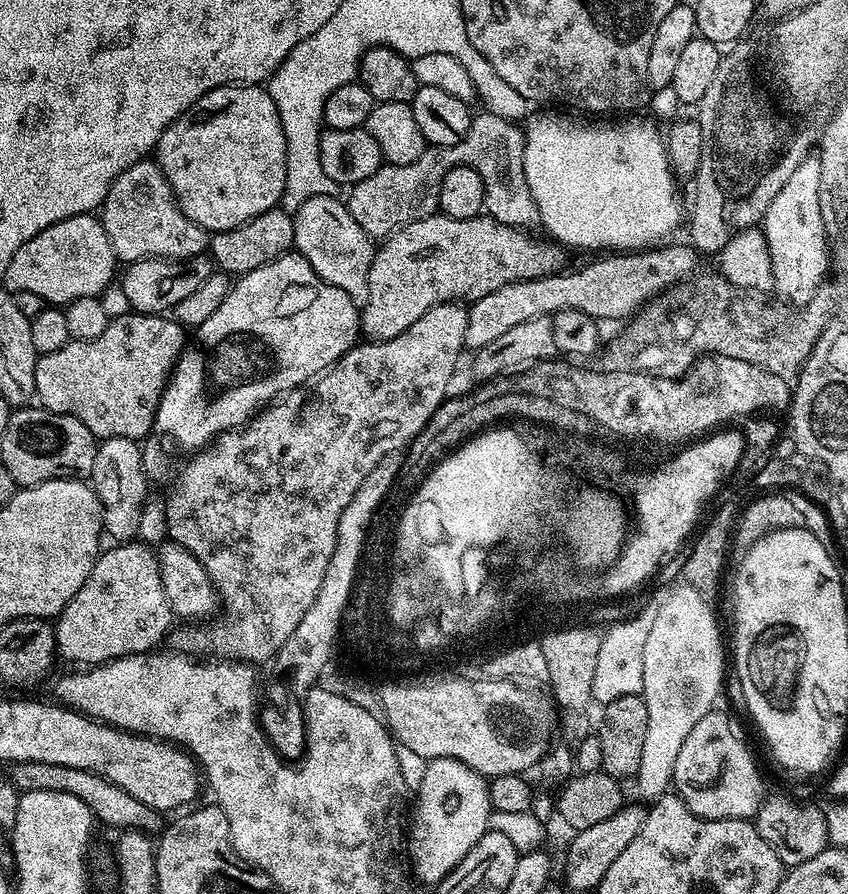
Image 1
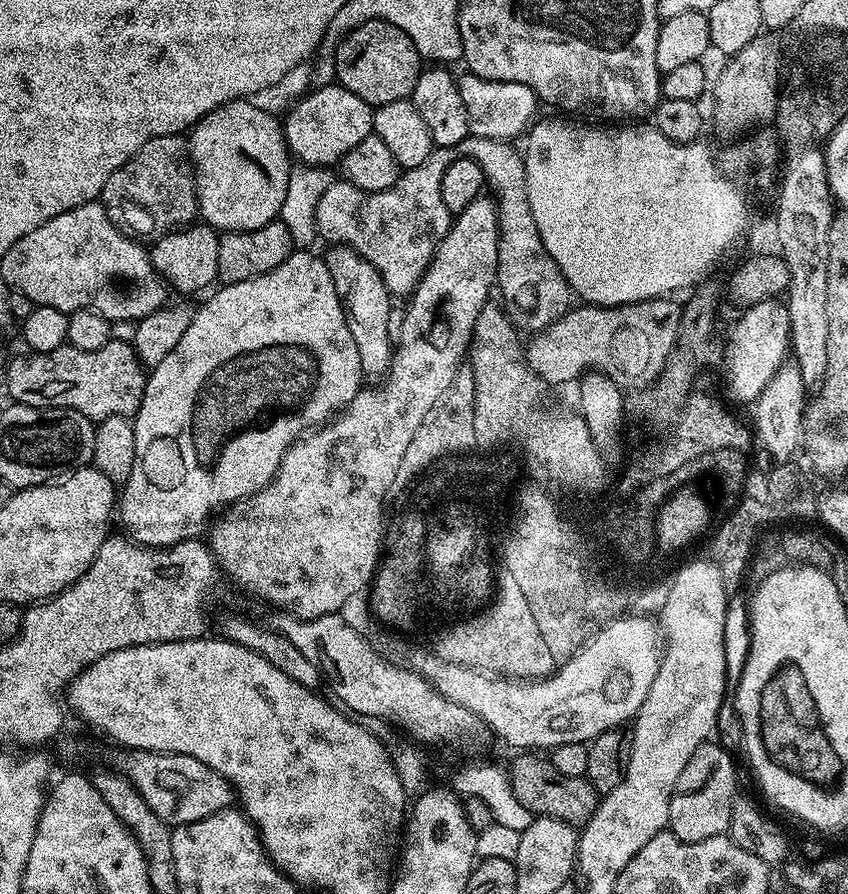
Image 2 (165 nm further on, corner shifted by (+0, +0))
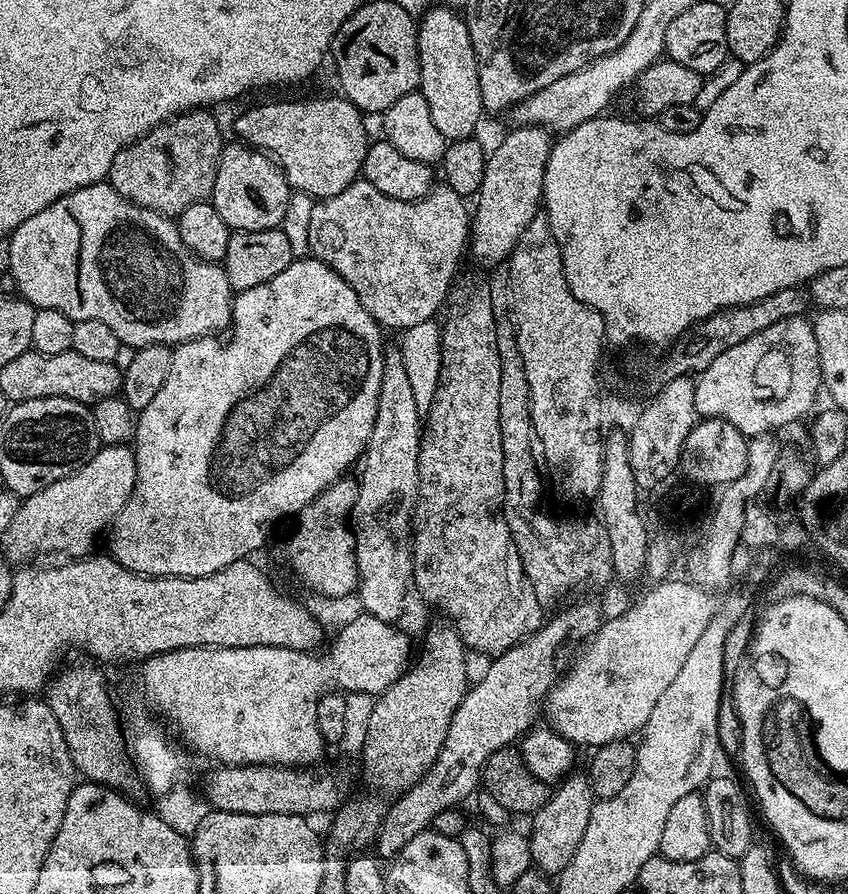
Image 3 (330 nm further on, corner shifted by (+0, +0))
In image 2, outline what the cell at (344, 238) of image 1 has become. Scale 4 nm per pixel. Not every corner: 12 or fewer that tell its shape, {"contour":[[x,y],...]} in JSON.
{"contour":[[349,246],[323,253],[365,375],[394,351],[393,297]]}

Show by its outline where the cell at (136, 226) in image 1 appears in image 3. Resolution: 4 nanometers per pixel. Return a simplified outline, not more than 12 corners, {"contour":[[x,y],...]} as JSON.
{"contour":[[208,110],[127,144],[107,183],[173,218],[208,200],[222,151]]}

